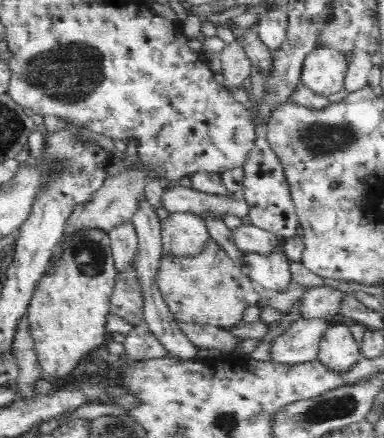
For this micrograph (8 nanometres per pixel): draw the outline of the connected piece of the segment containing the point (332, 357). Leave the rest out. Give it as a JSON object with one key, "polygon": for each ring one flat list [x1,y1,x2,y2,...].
{"polygon":[[350,324,329,328,321,340,317,353,317,360,335,373,352,371,362,358,359,346,351,333]]}

